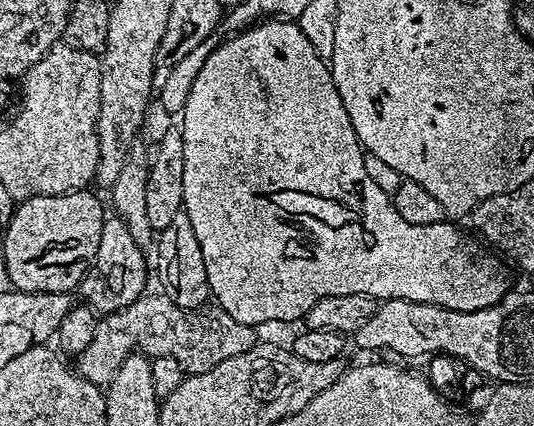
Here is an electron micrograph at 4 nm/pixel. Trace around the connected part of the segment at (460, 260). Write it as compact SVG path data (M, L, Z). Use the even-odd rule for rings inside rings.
M263 19L251 29L227 36L225 40L215 47L212 55L208 55L204 67L200 67L200 75L196 75L196 83L192 83L192 91L188 91L188 103L180 114L180 128L184 139L182 207L188 219L192 219L192 231L196 231L196 240L200 242L204 268L208 271L210 295L217 308L228 311L228 315L232 315L236 323L261 327L269 321L301 322L308 310L316 307L316 303L320 303L320 299L328 295L366 293L379 302L404 299L425 305L439 305L452 311L480 311L484 307L500 303L500 299L511 292L510 277L506 274L507 266L497 256L487 252L473 236L465 237L454 226L457 224L446 221L431 225L408 223L400 216L400 211L396 211L391 194L376 187L372 175L368 175L367 154L358 141L352 119L348 119L348 111L344 111L344 103L340 99L340 91L336 91L330 66L323 57L316 55L312 43L308 43L304 31L300 31L297 20Z

